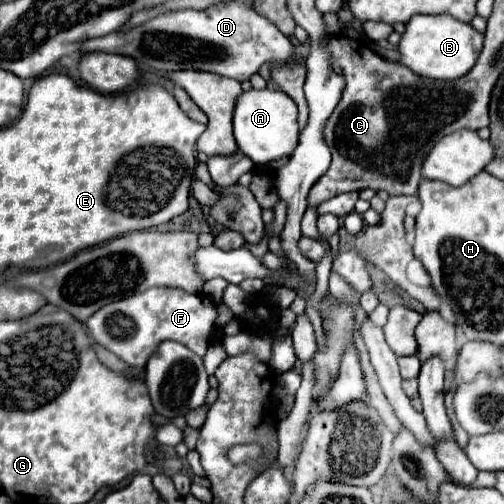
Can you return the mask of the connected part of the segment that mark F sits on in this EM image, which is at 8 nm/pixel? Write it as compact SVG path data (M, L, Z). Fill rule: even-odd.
M152 287L140 295L132 295L118 303L108 303L106 307L98 309L88 321L88 329L94 341L114 355L118 355L130 367L144 367L148 357L154 353L158 343L172 339L184 343L196 355L204 357L210 331L216 321L216 309L210 297L190 295L182 289L168 289L168 287Z

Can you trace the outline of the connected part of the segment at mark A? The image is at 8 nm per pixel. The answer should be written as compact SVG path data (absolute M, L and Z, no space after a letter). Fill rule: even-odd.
M250 89L236 97L234 105L234 137L238 149L244 151L256 165L268 165L280 157L292 155L298 145L298 109L294 99L282 91Z

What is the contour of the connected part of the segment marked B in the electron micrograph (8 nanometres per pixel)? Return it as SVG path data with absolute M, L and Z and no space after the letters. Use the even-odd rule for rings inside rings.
M414 15L410 19L410 23L406 25L406 31L404 31L402 39L400 39L398 51L402 53L400 63L410 67L416 75L424 75L428 79L458 79L458 77L466 75L474 67L482 47L484 47L484 33L476 31L470 23L458 21L452 15Z

